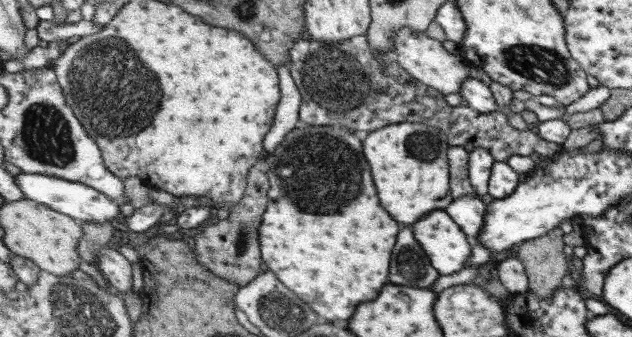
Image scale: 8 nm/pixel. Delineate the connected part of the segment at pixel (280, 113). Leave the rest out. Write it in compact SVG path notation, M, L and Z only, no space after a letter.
M291 64L277 67L276 70L278 71L278 77L280 77L278 85L280 85L282 97L280 97L278 107L276 107L272 129L266 133L266 139L264 139L264 149L270 155L284 139L284 135L300 123L298 113L302 102L300 91L297 89L291 75Z

